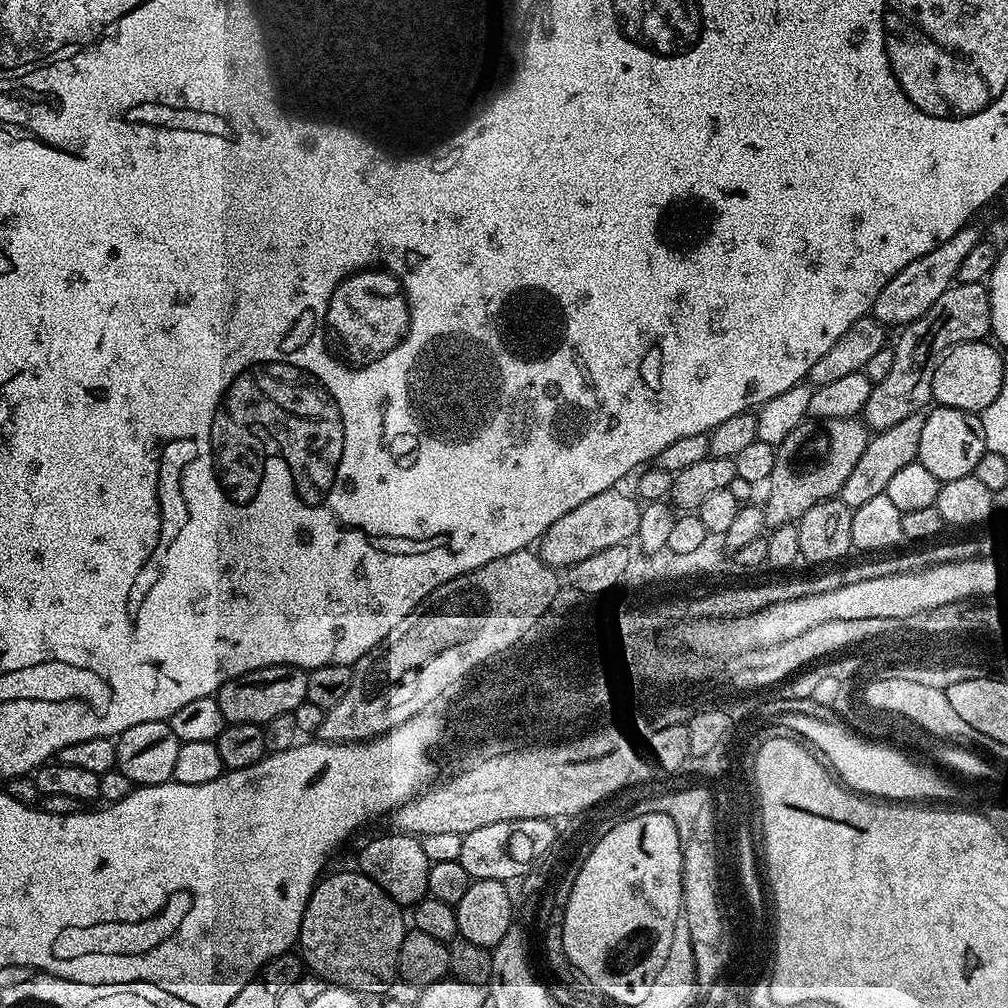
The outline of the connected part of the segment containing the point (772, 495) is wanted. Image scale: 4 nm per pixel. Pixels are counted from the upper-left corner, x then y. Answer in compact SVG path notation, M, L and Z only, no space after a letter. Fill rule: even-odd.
M805 418L800 425L790 431L785 440L776 446L776 461L770 478L766 481L768 501L762 507L766 514L768 528L773 529L783 524L796 524L810 506L818 506L818 502L839 497L846 478L850 478L850 470L854 470L862 452L866 450L870 439L870 429L863 419L850 418Z

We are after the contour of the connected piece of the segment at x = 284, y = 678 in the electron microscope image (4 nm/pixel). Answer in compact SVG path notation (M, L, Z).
M275 664L242 674L226 682L216 691L218 706L222 706L225 721L230 724L259 724L278 718L278 714L294 712L295 708L307 701L306 678L308 672L289 664Z

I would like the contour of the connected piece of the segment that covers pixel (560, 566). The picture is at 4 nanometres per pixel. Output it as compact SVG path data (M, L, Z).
M619 487L608 488L594 498L586 498L582 506L574 506L570 514L562 514L554 526L544 531L538 541L538 554L557 570L567 570L578 562L598 554L598 550L610 550L610 546L628 544L637 539L640 531L641 501L635 495L627 496Z

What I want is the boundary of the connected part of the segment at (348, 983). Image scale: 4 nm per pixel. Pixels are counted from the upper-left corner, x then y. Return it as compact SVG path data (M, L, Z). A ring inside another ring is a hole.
M359 870L336 872L333 876L327 876L317 883L304 911L298 937L298 955L301 961L311 975L321 976L329 985L348 988L361 994L386 991L398 980L400 947L406 931L406 916L405 913L404 916L400 913L403 912L401 905L395 904L369 876Z

